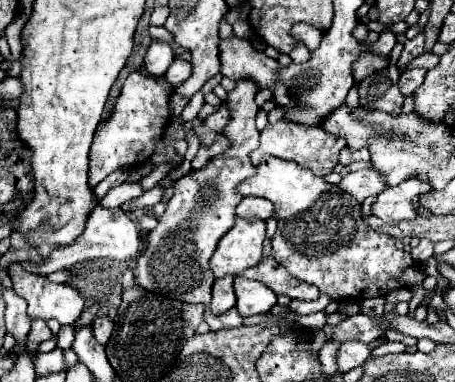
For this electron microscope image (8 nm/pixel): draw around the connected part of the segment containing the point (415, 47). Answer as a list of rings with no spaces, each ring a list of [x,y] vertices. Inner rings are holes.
[[[418,33],[414,39],[408,39],[404,43],[404,49],[402,49],[402,55],[398,59],[398,69],[402,69],[410,59],[418,57],[424,53],[424,33]]]

